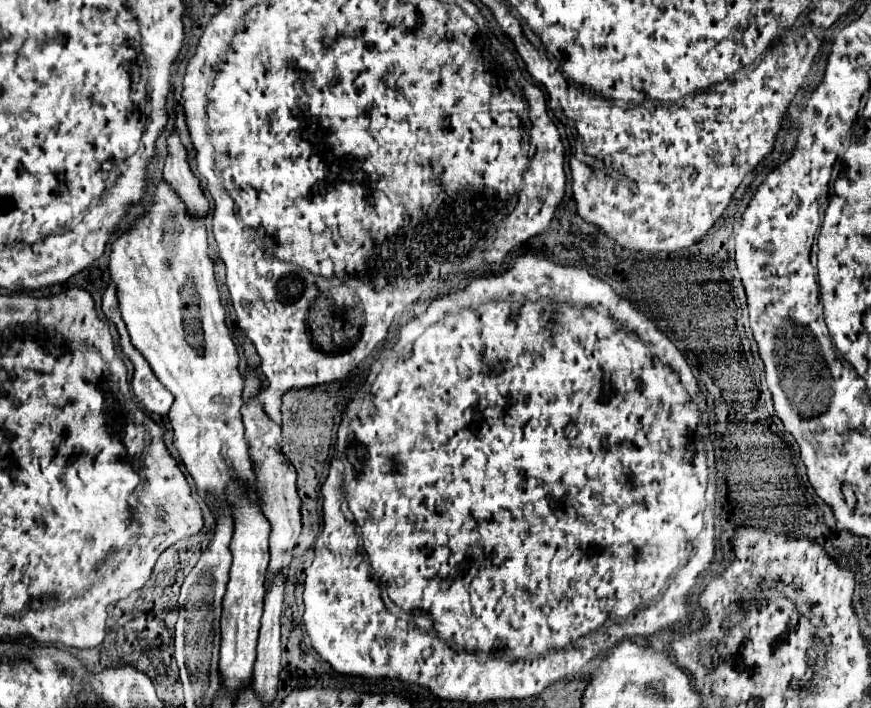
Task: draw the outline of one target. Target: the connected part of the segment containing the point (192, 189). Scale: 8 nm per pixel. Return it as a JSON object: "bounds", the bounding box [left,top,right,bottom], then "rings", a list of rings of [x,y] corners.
{"bounds":[164,133,208,219],"rings":[[[178,133],[168,135],[168,157],[164,167],[164,181],[178,193],[182,203],[186,205],[188,213],[198,219],[206,219],[208,215],[208,199],[204,197],[198,177],[190,171],[190,165],[186,161],[186,149],[180,143]]]}

